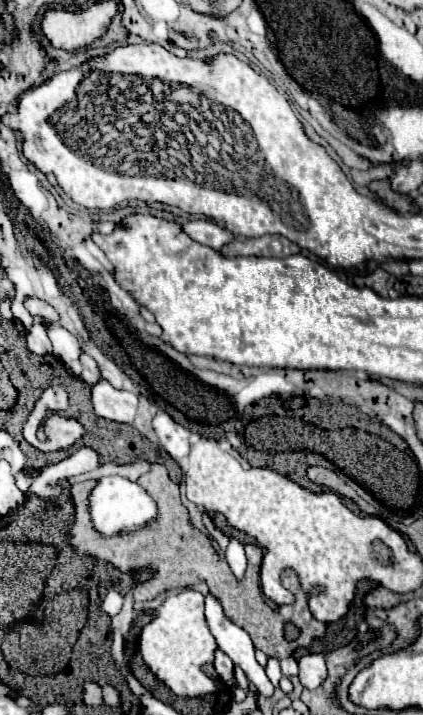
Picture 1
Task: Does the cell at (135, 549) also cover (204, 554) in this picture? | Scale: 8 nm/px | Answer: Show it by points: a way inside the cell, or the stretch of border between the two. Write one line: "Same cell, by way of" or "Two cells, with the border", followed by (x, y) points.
Same cell, by way of (169, 553)

